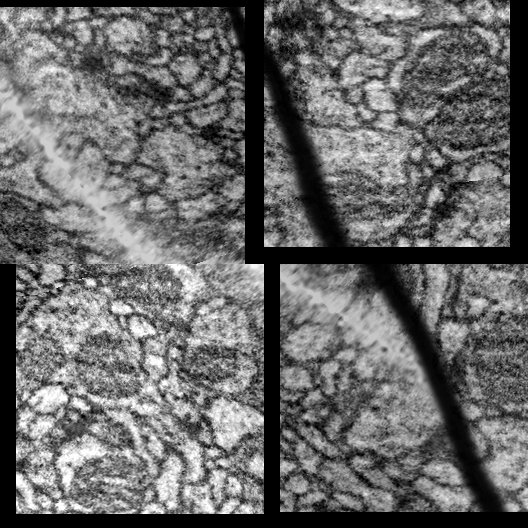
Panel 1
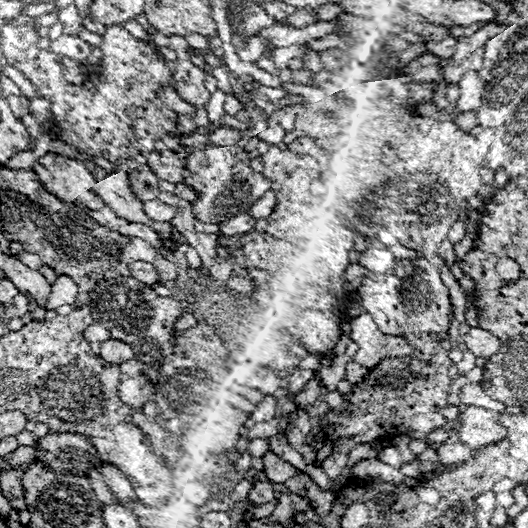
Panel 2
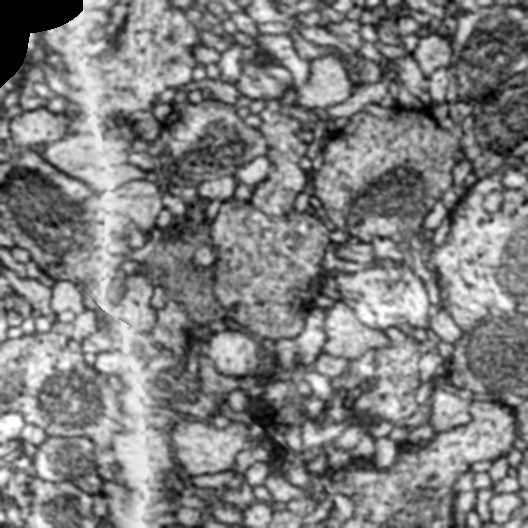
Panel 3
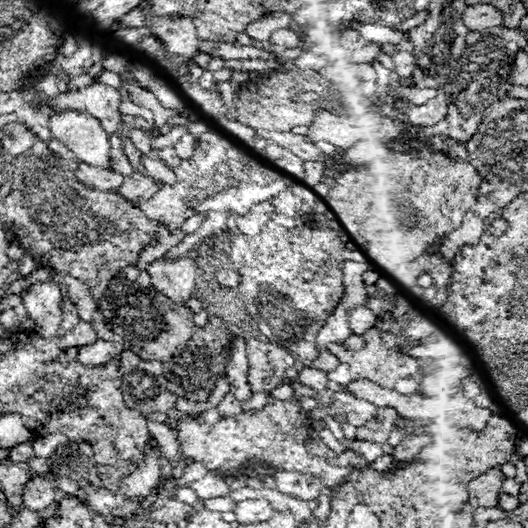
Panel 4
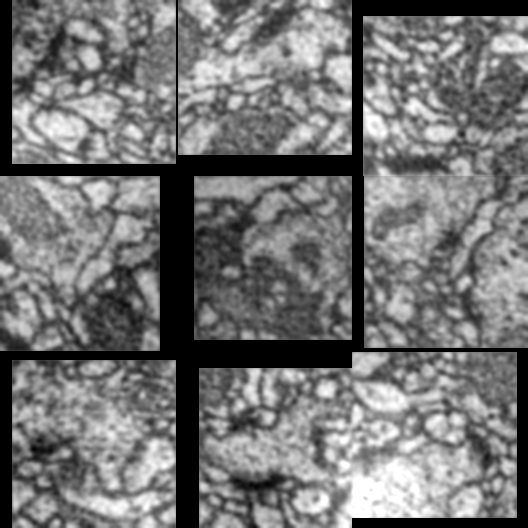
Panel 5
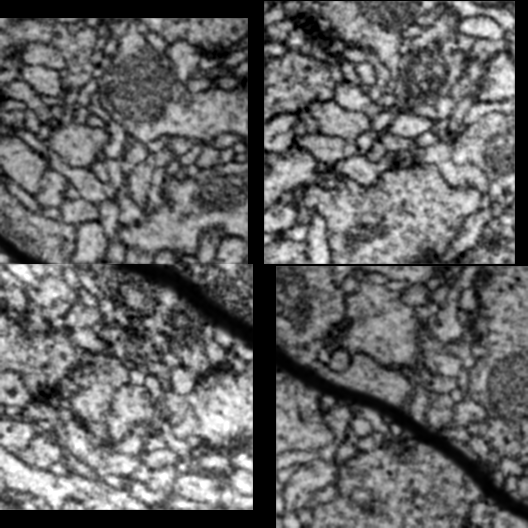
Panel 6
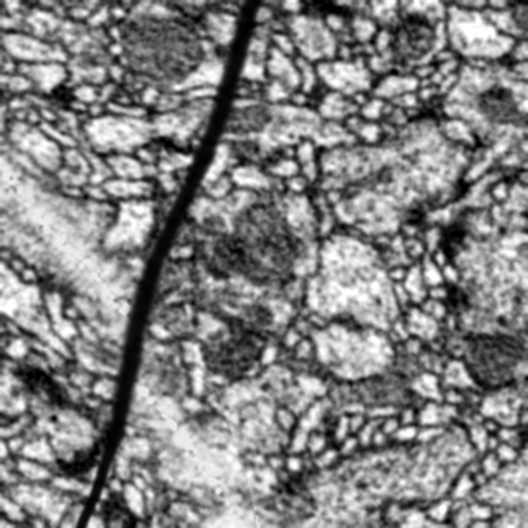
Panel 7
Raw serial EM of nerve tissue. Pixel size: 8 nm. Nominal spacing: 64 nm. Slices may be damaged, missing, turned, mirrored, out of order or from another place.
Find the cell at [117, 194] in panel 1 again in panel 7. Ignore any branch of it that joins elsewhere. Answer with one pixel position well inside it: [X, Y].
[134, 223]

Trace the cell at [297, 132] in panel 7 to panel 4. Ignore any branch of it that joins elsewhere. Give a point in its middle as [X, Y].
[227, 173]

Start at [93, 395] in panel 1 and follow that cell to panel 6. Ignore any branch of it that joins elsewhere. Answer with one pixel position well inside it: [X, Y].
[43, 360]

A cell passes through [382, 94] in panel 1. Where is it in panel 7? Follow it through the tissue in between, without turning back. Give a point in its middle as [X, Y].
[391, 86]

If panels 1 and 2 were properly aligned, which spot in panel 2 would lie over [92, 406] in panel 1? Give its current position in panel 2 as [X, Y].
[53, 429]

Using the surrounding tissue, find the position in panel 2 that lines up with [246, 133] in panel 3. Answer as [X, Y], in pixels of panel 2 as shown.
[259, 171]

